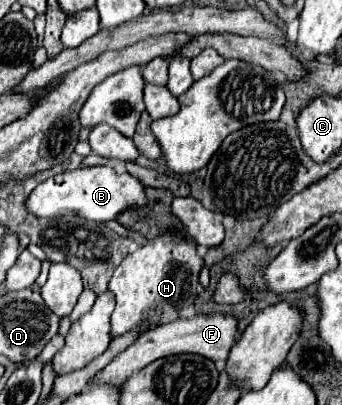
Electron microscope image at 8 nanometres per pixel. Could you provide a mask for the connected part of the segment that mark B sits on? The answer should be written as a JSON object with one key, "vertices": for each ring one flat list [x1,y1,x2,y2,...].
{"vertices":[[93,166,93,168,77,168,73,172,57,174,43,184,39,184,31,196,27,198,27,210,35,216,65,216,77,214,87,220,115,220,121,212,129,208,145,208,147,196,145,186,133,178,131,174,117,174,111,166]]}

